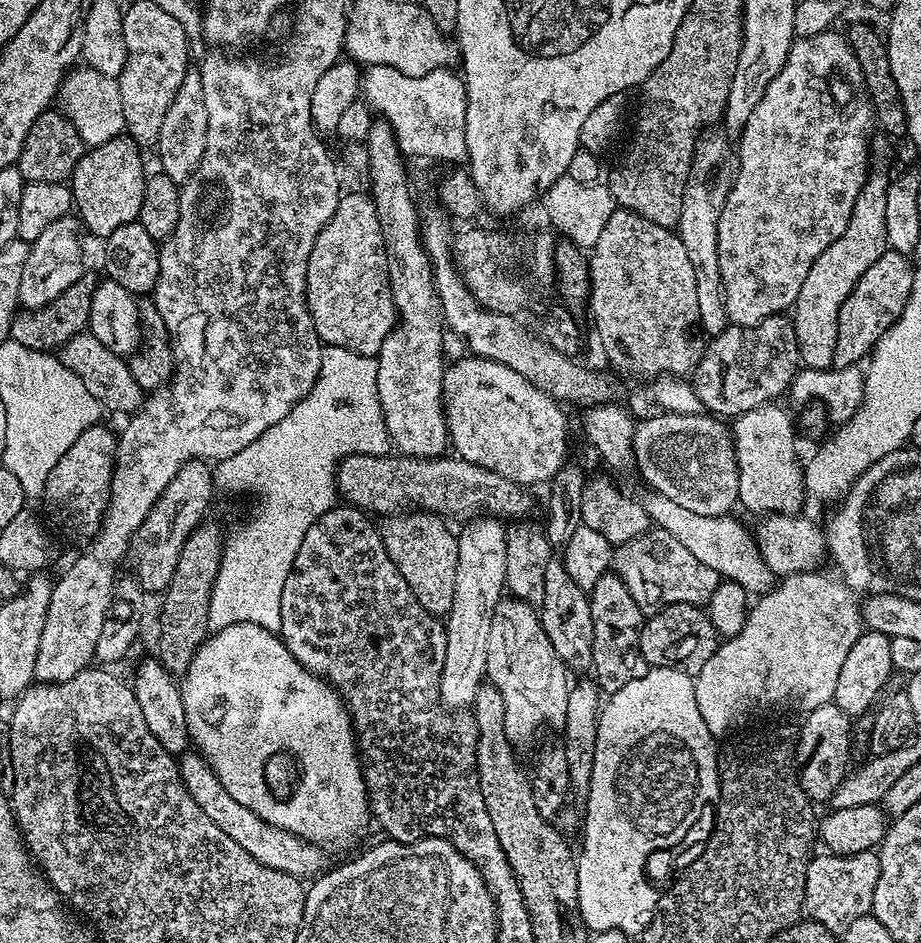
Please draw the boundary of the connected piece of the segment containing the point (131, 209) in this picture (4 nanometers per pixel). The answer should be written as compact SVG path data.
M121 134L110 138L110 142L91 145L78 162L78 166L74 166L70 177L74 212L79 223L83 227L85 224L97 238L109 236L111 232L118 230L118 226L126 226L139 221L140 211L142 210L144 181L146 179L144 160L140 157L140 152L142 152L141 145L136 144L132 136Z

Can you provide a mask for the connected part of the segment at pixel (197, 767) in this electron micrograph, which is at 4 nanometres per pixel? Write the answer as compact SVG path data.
M189 750L183 753L179 757L178 763L182 782L194 798L194 802L198 802L202 814L206 814L206 818L210 818L210 822L214 822L214 826L218 826L218 830L222 830L229 838L234 838L234 842L238 842L238 846L242 846L242 850L246 850L246 854L258 858L258 862L262 862L274 870L282 870L291 876L315 878L325 871L325 849L321 845L309 844L301 836L290 834L278 826L270 826L268 822L258 818L258 814L254 814L254 810L246 810L246 806L237 802L231 796L230 790L226 790L226 786L222 786L222 782L218 782L211 766L199 751Z

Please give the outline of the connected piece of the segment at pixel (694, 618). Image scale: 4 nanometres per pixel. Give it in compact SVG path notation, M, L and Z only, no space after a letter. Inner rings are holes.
M666 604L653 611L640 630L640 656L653 668L673 668L689 674L702 672L718 646L718 635L703 607L695 604Z

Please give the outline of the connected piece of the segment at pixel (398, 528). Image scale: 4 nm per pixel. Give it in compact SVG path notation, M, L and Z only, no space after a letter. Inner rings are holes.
M408 510L403 514L389 515L379 525L380 537L386 546L386 554L398 566L402 578L406 578L406 586L414 590L414 598L422 602L422 606L432 616L443 617L452 609L452 599L454 598L454 582L458 578L458 536L455 531L444 525L446 522L443 515L436 515L435 512L425 510Z

